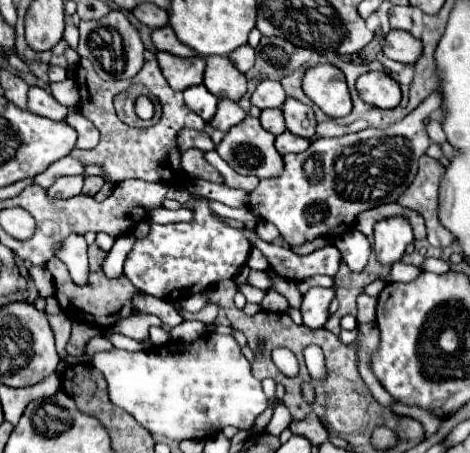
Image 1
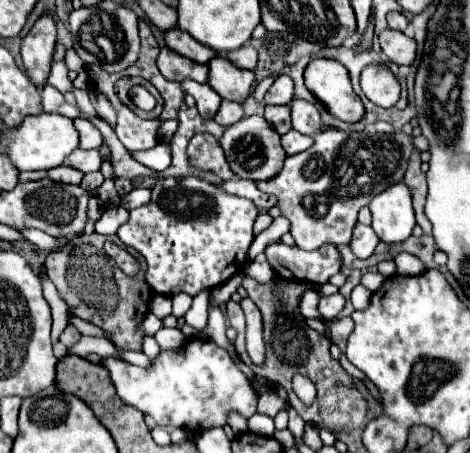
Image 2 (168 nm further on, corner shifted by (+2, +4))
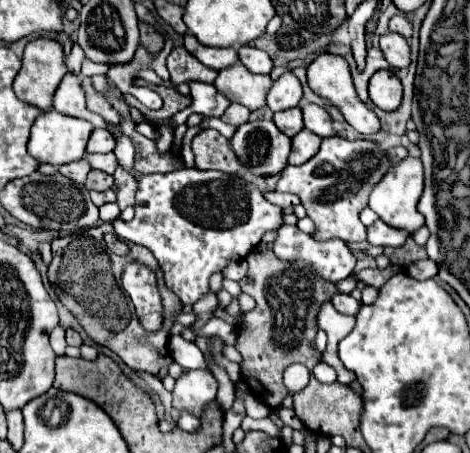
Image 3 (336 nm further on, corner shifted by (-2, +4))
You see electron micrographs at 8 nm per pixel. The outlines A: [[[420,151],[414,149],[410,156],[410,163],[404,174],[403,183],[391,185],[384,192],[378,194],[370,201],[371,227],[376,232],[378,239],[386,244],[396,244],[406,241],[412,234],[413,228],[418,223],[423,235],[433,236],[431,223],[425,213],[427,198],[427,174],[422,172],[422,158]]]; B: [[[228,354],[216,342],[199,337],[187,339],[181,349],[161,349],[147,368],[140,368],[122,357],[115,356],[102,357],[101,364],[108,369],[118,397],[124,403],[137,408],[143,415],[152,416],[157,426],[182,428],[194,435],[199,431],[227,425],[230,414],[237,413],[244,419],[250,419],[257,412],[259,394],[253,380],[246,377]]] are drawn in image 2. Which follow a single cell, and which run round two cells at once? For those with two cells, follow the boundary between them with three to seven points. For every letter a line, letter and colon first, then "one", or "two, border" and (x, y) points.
A: two, border (403, 182), (411, 196), (414, 219), (417, 222)
B: one

